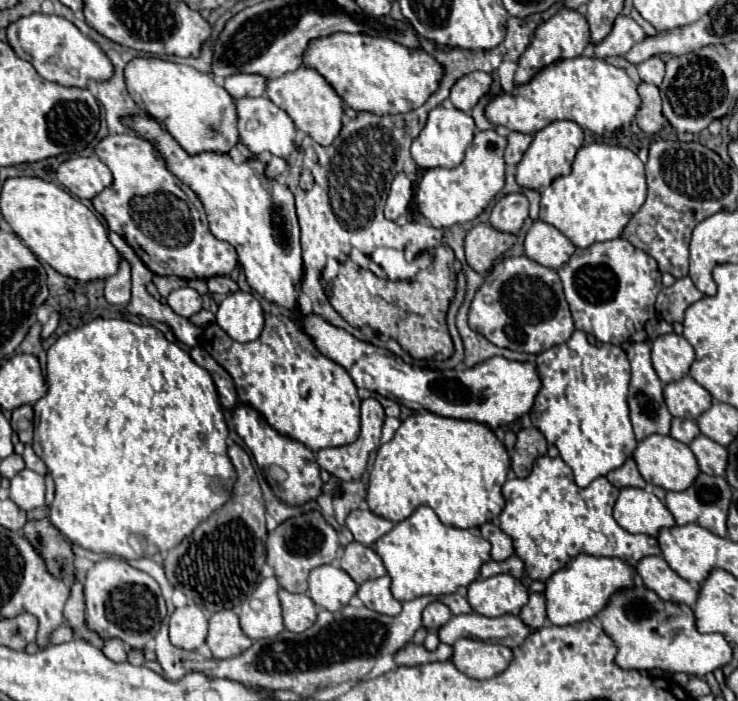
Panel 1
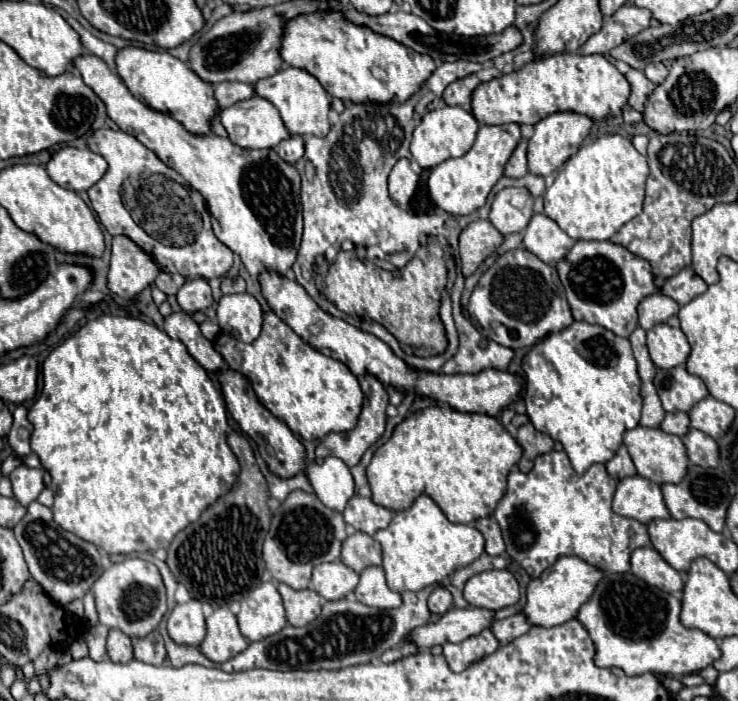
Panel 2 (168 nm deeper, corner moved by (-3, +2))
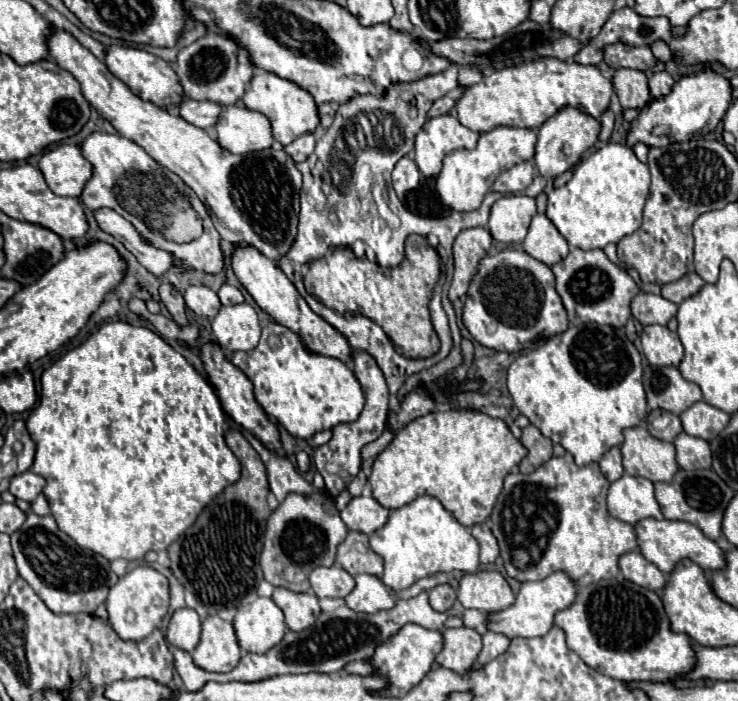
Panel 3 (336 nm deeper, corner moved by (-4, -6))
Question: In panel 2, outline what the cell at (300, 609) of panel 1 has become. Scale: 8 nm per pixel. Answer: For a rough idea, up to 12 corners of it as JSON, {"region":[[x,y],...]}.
{"region":[[279,584],[287,620],[307,626],[321,612],[315,590]]}

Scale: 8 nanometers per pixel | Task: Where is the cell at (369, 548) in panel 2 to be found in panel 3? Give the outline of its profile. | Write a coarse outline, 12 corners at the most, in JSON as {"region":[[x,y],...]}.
{"region":[[348,532],[336,562],[350,574],[382,578],[384,560],[368,536]]}

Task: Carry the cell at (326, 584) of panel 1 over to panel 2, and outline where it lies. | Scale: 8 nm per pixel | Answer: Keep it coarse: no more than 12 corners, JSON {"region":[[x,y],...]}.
{"region":[[335,560],[313,568],[311,588],[325,600],[355,590],[359,574]]}

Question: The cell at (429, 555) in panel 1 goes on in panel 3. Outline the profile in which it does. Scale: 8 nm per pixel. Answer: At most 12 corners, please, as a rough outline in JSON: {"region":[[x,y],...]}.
{"region":[[432,496],[370,536],[394,592],[476,572],[476,538]]}

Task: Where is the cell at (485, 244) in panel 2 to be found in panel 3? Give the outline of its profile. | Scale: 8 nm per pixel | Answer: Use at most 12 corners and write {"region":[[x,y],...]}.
{"region":[[468,228],[454,242],[450,300],[468,292],[480,260],[492,250],[486,228]]}

